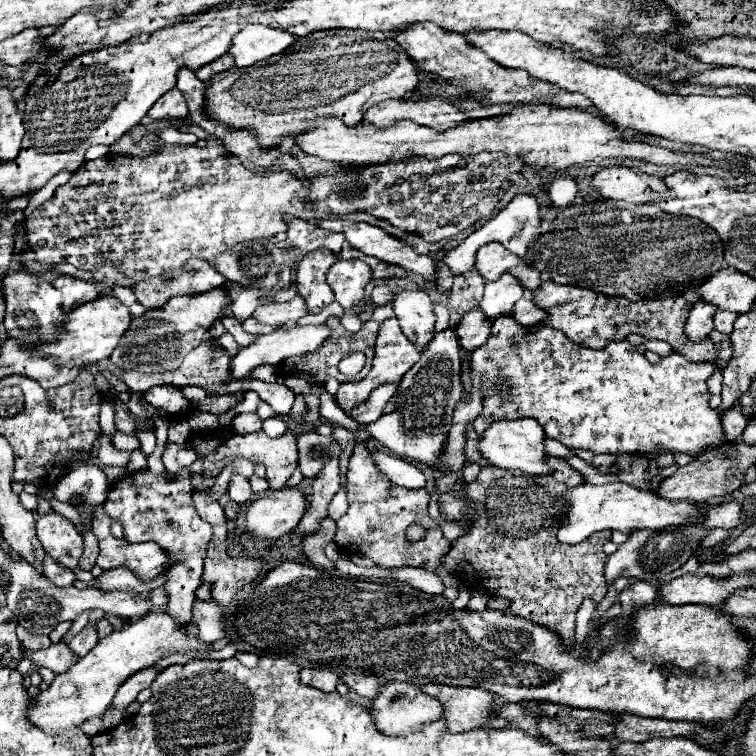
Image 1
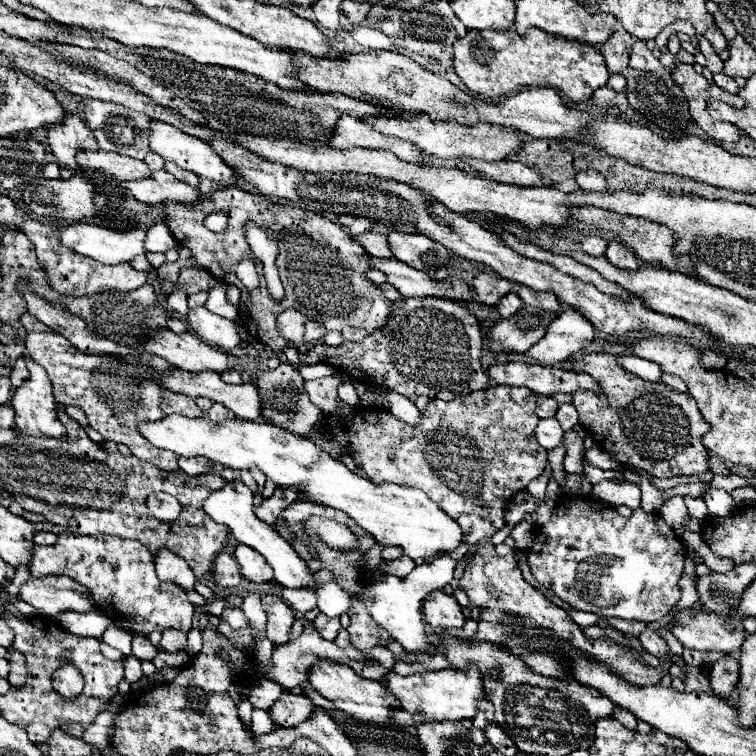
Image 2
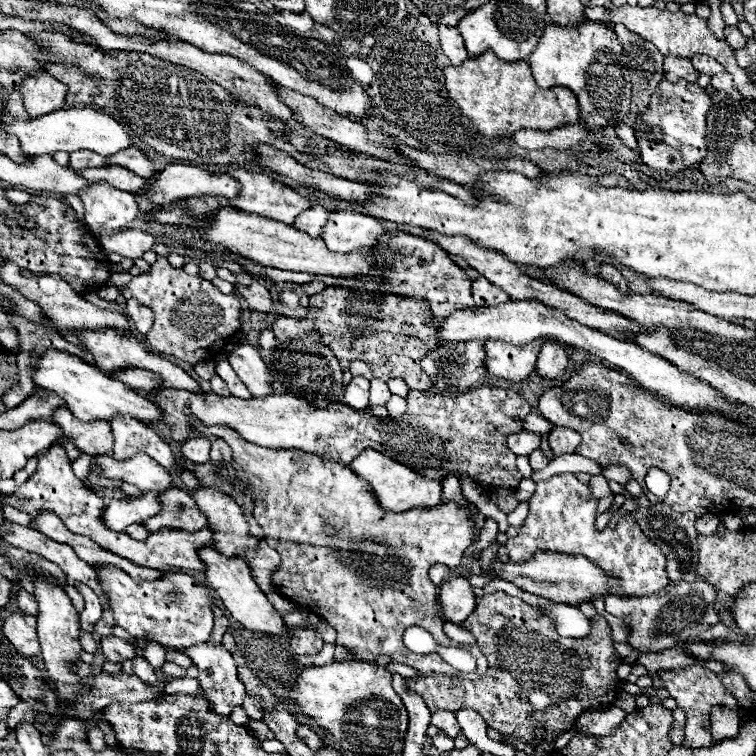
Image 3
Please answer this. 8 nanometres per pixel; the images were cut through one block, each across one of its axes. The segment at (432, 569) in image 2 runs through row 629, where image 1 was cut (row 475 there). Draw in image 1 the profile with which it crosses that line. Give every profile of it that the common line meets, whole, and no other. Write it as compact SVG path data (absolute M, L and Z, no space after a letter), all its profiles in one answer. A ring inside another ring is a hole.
M374 450L370 452L372 462L376 464L376 468L396 486L402 488L424 488L426 484L426 476L410 462L406 462L404 458L398 458L394 454L386 454L384 450Z

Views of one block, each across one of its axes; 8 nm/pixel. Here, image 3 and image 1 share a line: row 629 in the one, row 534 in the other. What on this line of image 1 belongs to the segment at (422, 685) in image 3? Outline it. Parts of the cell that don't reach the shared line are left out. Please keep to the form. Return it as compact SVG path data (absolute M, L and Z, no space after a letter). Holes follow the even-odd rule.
M546 458L548 466L552 468L550 474L544 476L532 476L518 470L504 470L498 466L484 466L478 474L478 478L470 484L466 484L466 496L478 504L478 520L468 530L468 534L454 540L452 550L446 554L446 560L442 566L466 580L472 588L480 588L490 596L504 596L510 600L510 614L530 618L536 624L550 626L554 632L558 632L566 642L574 642L574 620L576 612L584 598L592 598L594 602L600 602L606 596L606 578L604 578L604 564L606 564L606 552L602 550L604 542L610 540L610 530L593 533L588 542L568 546L558 542L556 528L558 528L558 516L562 516L562 502L558 500L560 492L578 486L584 482L580 472L570 468L562 458Z

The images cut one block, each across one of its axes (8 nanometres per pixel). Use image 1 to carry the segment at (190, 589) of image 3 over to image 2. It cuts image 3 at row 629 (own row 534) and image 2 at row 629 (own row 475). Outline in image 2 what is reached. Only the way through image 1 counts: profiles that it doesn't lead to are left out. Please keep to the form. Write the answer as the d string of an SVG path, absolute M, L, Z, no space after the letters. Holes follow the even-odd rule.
M62 532L58 534L58 542L54 546L34 544L30 572L34 578L70 576L76 582L84 584L94 594L98 608L112 616L118 626L130 634L148 636L152 630L168 628L188 632L192 626L194 604L188 602L182 588L176 584L164 584L156 578L152 556L138 540Z

